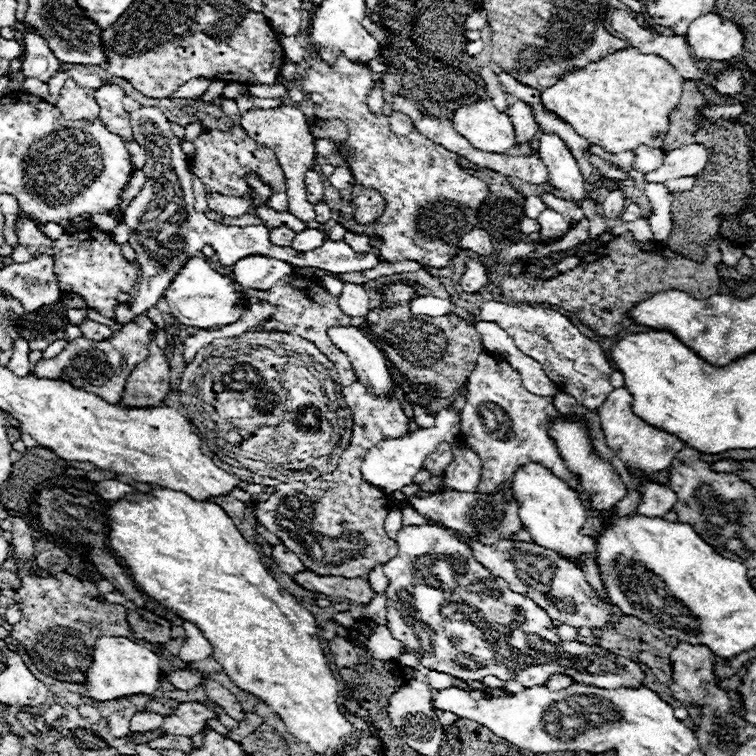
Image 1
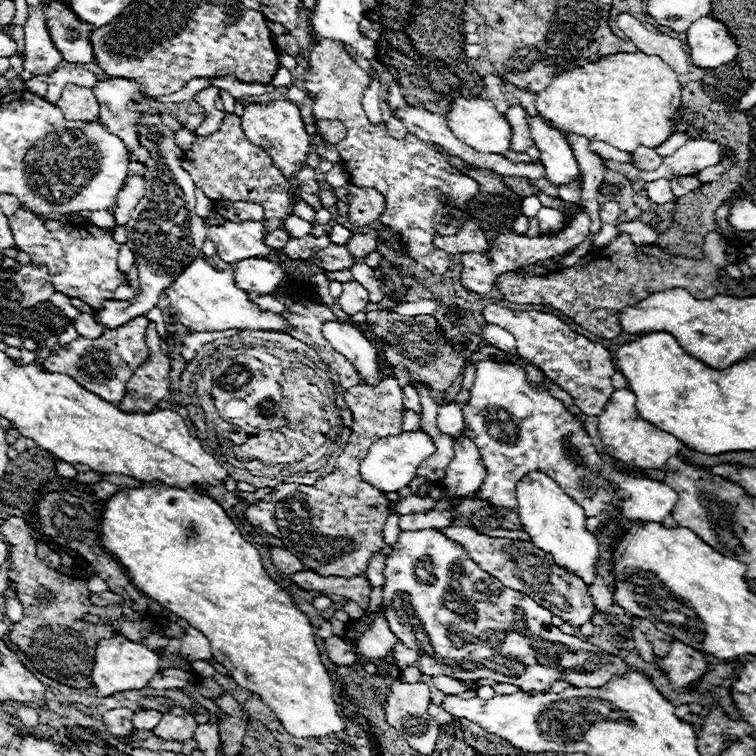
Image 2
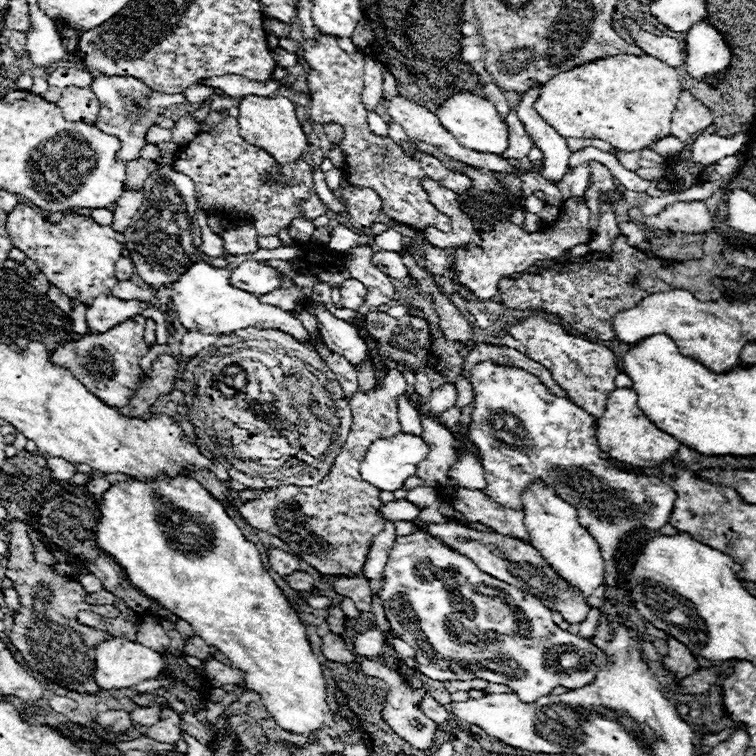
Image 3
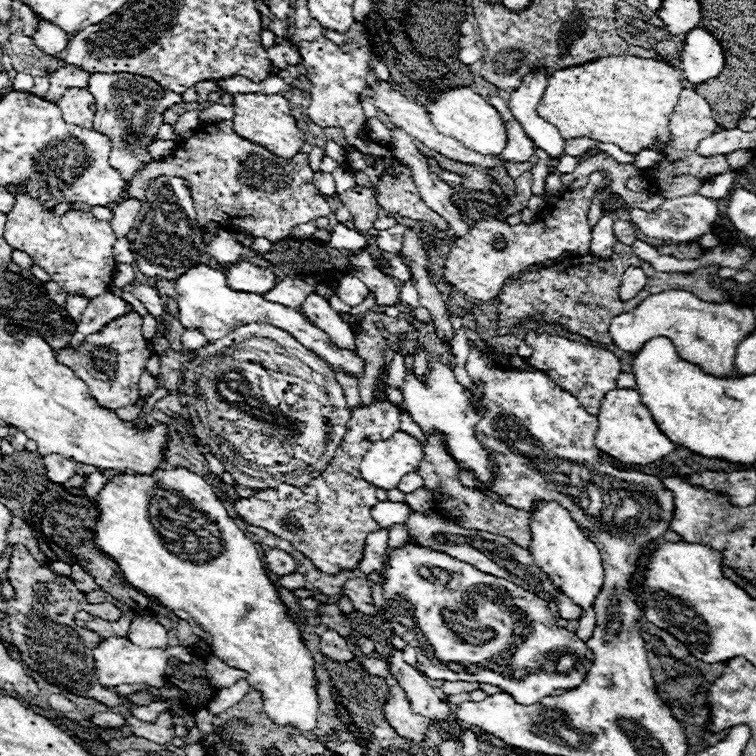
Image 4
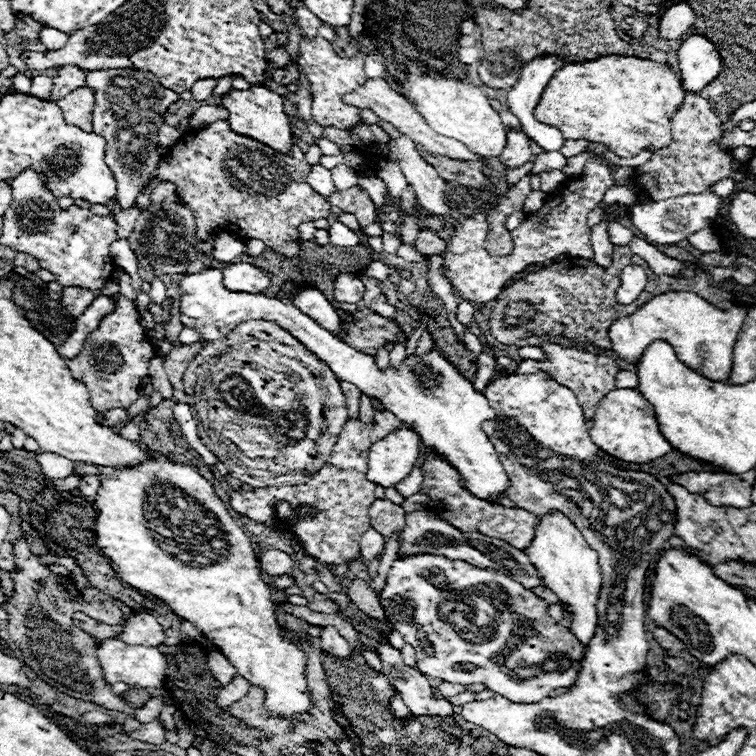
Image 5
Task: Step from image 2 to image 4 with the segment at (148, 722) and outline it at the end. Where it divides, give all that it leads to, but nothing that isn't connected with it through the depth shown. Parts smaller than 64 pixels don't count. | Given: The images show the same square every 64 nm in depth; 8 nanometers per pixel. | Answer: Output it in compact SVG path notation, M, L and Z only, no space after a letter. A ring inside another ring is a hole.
M156 700L156 702L150 702L148 706L132 708L132 716L136 716L142 722L154 722L158 718L158 714L162 714L164 710L166 710L166 702Z

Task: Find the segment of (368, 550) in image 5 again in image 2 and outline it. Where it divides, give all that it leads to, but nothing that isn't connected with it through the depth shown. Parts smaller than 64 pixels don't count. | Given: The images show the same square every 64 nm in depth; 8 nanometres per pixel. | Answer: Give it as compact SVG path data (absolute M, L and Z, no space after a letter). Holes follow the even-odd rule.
M390 514L390 516L388 516L388 522L384 524L384 532L382 532L384 542L386 542L388 546L394 546L398 534L400 534L400 528L398 528L398 516L392 516L392 514ZM374 554L370 564L368 564L368 570L366 570L366 578L372 586L382 586L384 584L384 564L386 564L386 556L384 554Z

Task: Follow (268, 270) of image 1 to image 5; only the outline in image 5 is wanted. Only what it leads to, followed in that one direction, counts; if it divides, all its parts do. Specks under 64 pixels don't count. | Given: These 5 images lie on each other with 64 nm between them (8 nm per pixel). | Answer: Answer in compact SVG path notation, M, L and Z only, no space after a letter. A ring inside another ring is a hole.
M248 262L230 264L222 270L222 282L232 292L250 292L250 294L262 294L270 286L270 276Z

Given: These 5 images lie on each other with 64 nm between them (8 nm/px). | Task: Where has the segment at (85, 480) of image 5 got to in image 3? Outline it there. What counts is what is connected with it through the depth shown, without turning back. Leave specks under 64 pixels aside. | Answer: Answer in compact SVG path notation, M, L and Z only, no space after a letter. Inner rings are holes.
M96 476L96 478L92 478L92 480L86 484L86 490L88 490L92 496L102 496L104 490L108 490L108 486L110 486L108 480L104 480L102 476Z

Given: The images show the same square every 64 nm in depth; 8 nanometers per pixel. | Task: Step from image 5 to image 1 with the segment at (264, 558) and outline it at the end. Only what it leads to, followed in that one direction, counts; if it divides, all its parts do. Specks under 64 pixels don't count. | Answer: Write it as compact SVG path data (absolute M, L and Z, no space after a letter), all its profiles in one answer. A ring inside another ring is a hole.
M278 544L278 546L272 548L272 558L278 564L278 568L282 572L290 574L290 576L294 576L294 574L298 574L298 572L304 570L304 564L300 562L300 558L294 552L290 552L284 544Z

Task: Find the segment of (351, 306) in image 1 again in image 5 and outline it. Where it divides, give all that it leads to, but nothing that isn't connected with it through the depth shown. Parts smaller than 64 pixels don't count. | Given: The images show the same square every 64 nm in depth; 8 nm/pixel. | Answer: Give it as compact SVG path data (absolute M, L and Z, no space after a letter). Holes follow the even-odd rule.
M348 272L338 274L338 278L334 280L334 300L356 304L362 300L362 296L364 296L364 284L358 276Z

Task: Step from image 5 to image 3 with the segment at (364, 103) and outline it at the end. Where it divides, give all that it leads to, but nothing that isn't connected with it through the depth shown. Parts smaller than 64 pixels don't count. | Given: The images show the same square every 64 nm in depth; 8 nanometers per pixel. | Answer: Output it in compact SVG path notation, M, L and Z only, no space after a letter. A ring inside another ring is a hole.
M396 96L392 100L390 98L384 98L382 104L386 106L386 110L392 116L392 120L406 130L406 134L408 134L410 140L420 140L420 142L432 144L432 146L440 148L446 156L450 156L450 158L454 158L458 162L464 162L468 166L474 166L474 168L486 168L486 170L492 170L492 172L508 172L508 174L514 172L514 168L508 164L508 160L504 160L498 154L480 154L480 152L474 152L474 150L464 148L460 142L456 142L456 138L452 138L452 134L446 134L446 130L440 126L440 122L434 118L434 114L430 110L426 110L424 106L414 104L408 98L404 98L404 96Z

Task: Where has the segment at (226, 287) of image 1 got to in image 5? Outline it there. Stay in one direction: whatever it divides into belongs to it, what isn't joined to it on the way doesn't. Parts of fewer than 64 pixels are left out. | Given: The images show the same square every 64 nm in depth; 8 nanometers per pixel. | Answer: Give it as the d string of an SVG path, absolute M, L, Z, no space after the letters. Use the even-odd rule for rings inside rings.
M204 268L200 274L186 274L180 282L180 290L180 322L186 328L200 332L204 340L222 338L244 320L270 320L278 324L312 350L322 362L326 362L340 382L352 382L362 394L378 400L384 410L412 426L420 434L422 446L450 462L476 498L496 503L498 497L506 496L510 486L508 474L482 430L482 422L494 418L494 410L490 408L486 396L476 392L472 382L442 356L440 348L430 348L424 356L410 354L396 370L392 366L380 370L370 354L352 348L290 302L268 298L264 294L236 294L224 290L222 272L216 268Z

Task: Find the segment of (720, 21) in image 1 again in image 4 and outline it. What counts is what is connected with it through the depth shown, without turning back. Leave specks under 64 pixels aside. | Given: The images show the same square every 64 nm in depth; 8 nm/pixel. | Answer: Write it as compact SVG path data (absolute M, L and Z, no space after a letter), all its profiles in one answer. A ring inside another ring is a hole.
M694 28L686 34L680 62L684 78L692 84L702 84L710 78L716 78L724 68L722 48L704 28Z

